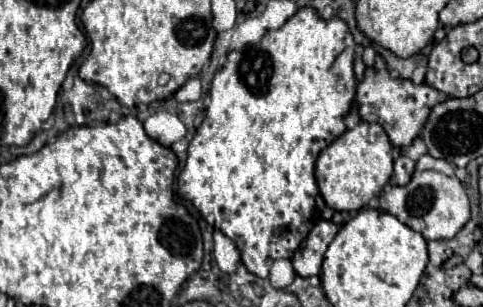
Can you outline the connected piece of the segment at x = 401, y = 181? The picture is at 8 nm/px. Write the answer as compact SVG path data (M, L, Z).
M405 155L395 159L395 171L393 171L393 183L395 185L405 185L411 179L411 159L407 159Z

